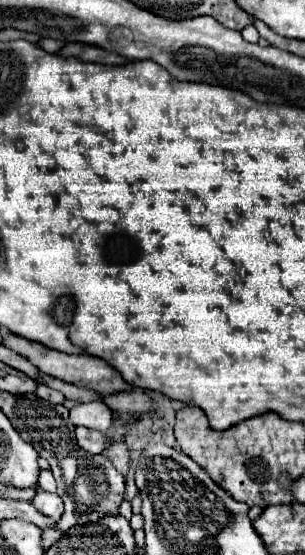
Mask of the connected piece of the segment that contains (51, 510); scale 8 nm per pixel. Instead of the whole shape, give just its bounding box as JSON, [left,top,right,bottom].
[33,490,63,518]

